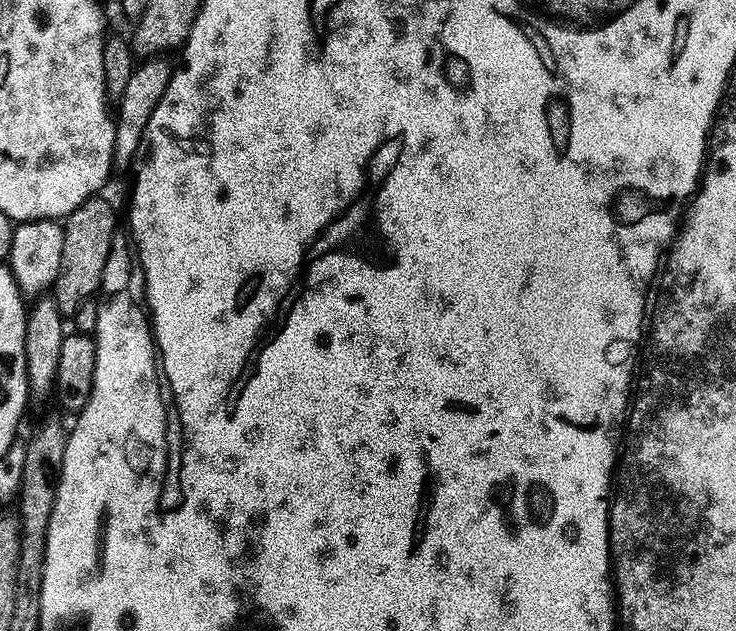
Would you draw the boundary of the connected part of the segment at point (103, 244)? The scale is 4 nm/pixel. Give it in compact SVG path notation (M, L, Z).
M100 194L90 197L63 221L62 266L58 266L58 278L51 286L50 295L65 318L72 318L84 302L101 291L108 259L117 243L116 212L102 197Z

